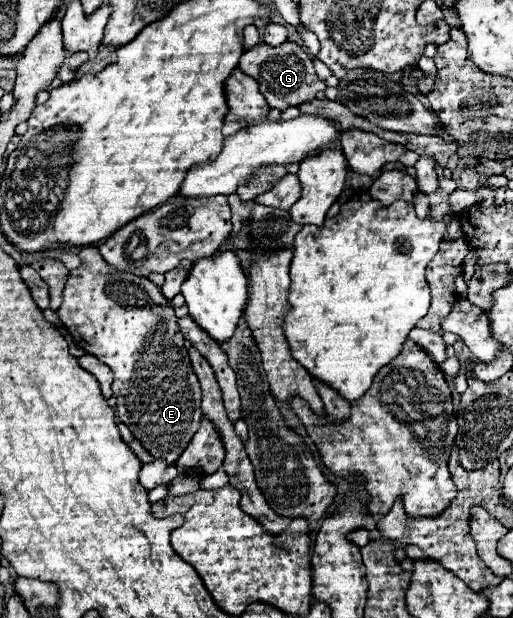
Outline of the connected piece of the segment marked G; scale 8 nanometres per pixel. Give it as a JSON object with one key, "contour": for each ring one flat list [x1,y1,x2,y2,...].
{"contour":[[260,42,242,54,238,68,258,82,260,92,264,94,270,108,286,110,288,106,298,106,302,102,314,100,318,92,326,90,326,82,316,76,314,60,296,42,284,42,280,46]]}

